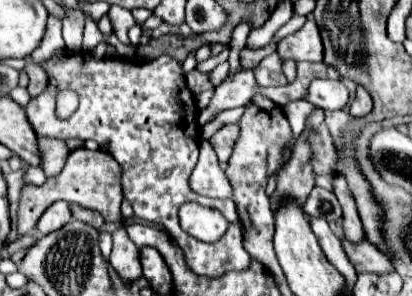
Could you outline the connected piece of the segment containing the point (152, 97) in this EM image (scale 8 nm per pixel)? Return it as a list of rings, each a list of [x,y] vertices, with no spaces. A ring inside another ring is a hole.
[[[78,52],[78,56],[68,56],[64,62],[54,64],[48,62],[44,64],[44,70],[48,74],[48,88],[32,98],[28,102],[26,110],[26,118],[32,124],[34,132],[38,136],[48,136],[48,138],[80,138],[80,140],[96,140],[98,144],[108,144],[108,152],[116,158],[116,162],[122,166],[122,188],[124,188],[124,196],[132,202],[134,214],[140,220],[146,222],[154,222],[160,224],[162,228],[166,228],[176,242],[180,244],[180,248],[186,254],[186,262],[188,266],[202,276],[222,276],[222,272],[228,270],[240,270],[240,268],[248,268],[250,264],[250,256],[242,246],[242,232],[238,228],[238,212],[236,212],[236,204],[232,200],[220,198],[208,198],[208,196],[200,196],[196,192],[192,192],[190,188],[190,174],[198,162],[198,122],[196,122],[196,102],[192,92],[188,92],[186,88],[186,80],[182,74],[182,66],[170,58],[170,56],[160,56],[156,60],[150,62],[130,62],[124,58],[108,58],[108,60],[96,60],[90,56],[90,52]],[[60,90],[74,90],[80,98],[80,106],[78,110],[68,118],[62,120],[54,114],[54,100],[56,94]],[[202,200],[216,200],[216,210],[222,212],[222,216],[230,222],[228,230],[224,232],[222,240],[218,242],[202,242],[198,238],[192,238],[188,232],[184,232],[178,224],[178,208],[184,202],[198,202],[204,204]]]

